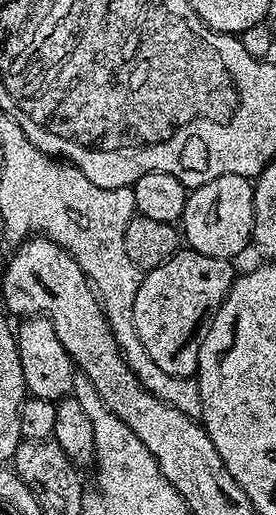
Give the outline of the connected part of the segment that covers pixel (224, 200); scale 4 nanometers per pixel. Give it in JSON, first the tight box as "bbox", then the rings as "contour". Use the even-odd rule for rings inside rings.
{"bbox":[180,175,254,261],"contour":[[[220,175],[220,179],[212,179],[201,185],[199,189],[189,190],[182,212],[180,233],[189,248],[200,251],[200,255],[212,255],[216,259],[230,261],[240,256],[246,248],[249,250],[254,235],[254,187],[251,178]]]}

